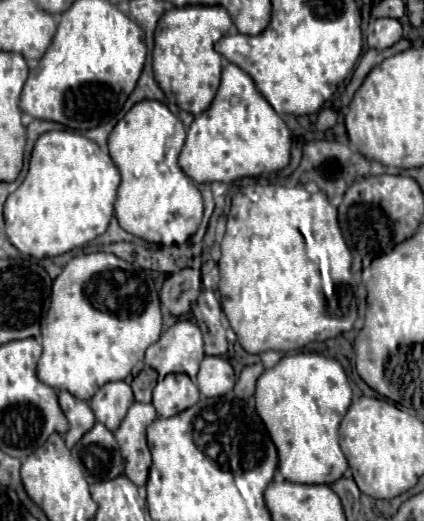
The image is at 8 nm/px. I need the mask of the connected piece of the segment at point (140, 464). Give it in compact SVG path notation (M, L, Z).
M132 403L128 415L120 423L118 431L114 433L116 441L120 443L122 457L126 461L126 475L142 487L148 479L150 469L150 451L146 445L146 427L156 419L156 409L150 403Z

